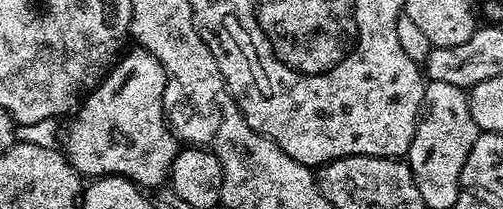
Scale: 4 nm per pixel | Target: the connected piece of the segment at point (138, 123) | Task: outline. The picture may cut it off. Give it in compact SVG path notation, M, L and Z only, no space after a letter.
M135 50L128 56L125 54L100 80L99 85L84 96L71 116L73 119L68 127L68 140L62 143L62 150L81 177L121 175L137 187L149 189L148 187L156 187L167 180L178 150L178 140L170 130L164 113L164 90L168 84L168 74L148 51Z

